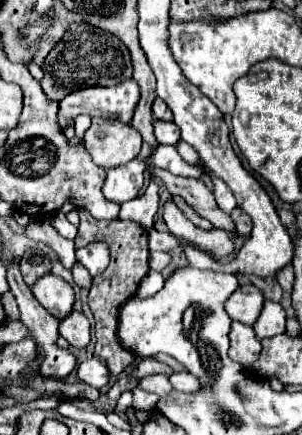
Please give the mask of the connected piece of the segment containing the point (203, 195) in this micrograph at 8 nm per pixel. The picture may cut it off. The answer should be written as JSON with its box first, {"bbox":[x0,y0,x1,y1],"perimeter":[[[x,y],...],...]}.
{"bbox":[151,168,235,234],"perimeter":[[[151,168],[151,174],[161,178],[163,184],[167,186],[167,190],[173,194],[173,196],[181,196],[185,198],[185,202],[189,206],[195,208],[195,212],[199,216],[203,216],[205,220],[209,220],[215,228],[221,228],[225,230],[227,234],[235,234],[235,224],[231,220],[229,214],[221,212],[215,204],[215,196],[211,190],[205,188],[205,184],[201,180],[195,180],[195,178],[183,178],[183,176],[175,176],[167,170],[159,170],[159,168]]]}

